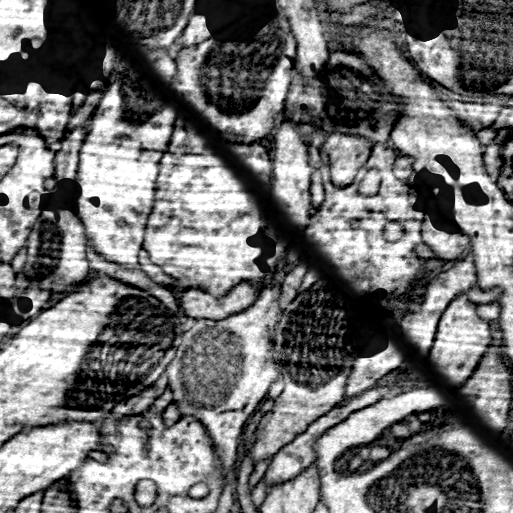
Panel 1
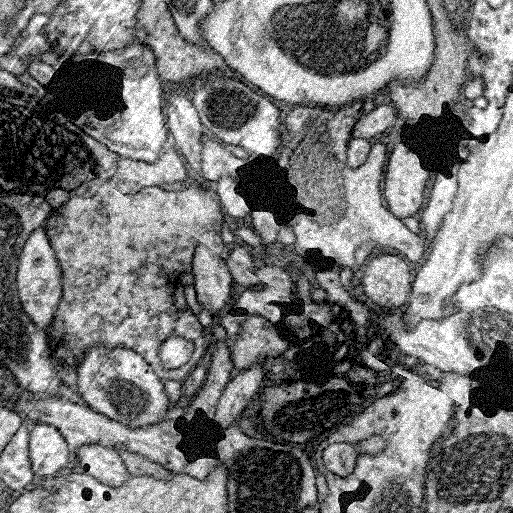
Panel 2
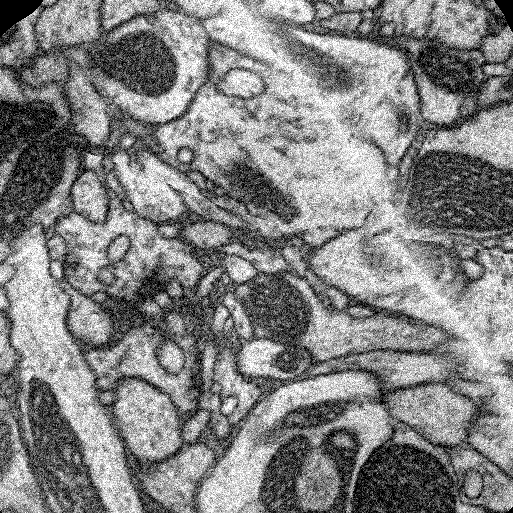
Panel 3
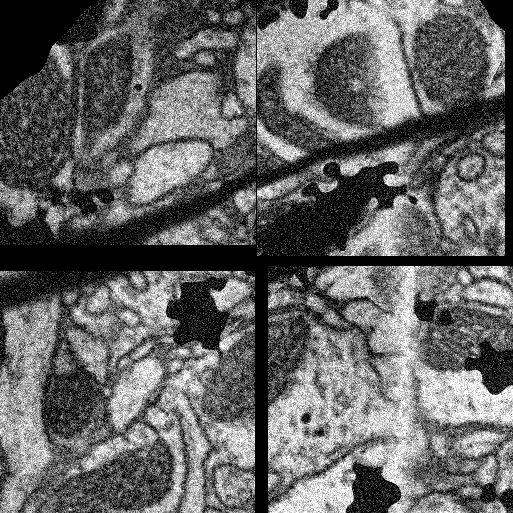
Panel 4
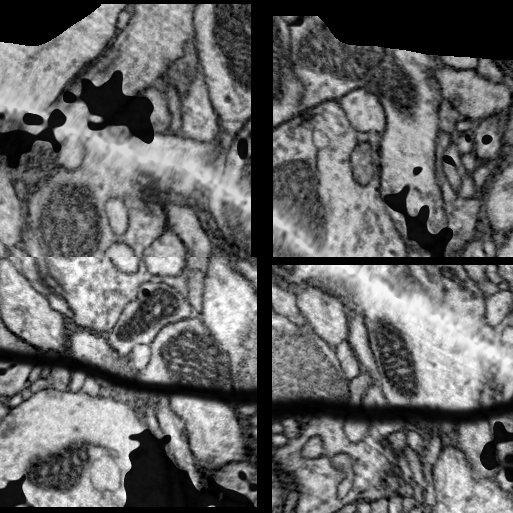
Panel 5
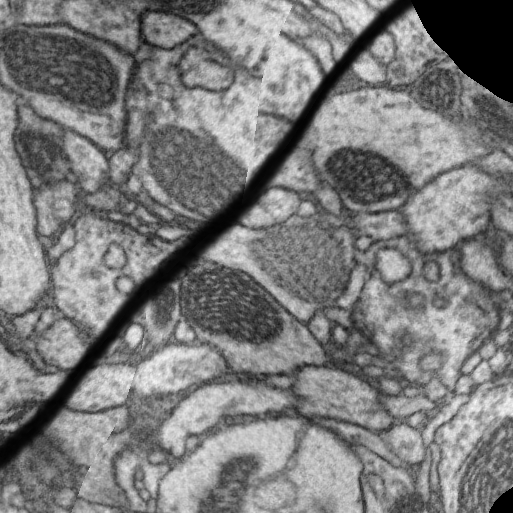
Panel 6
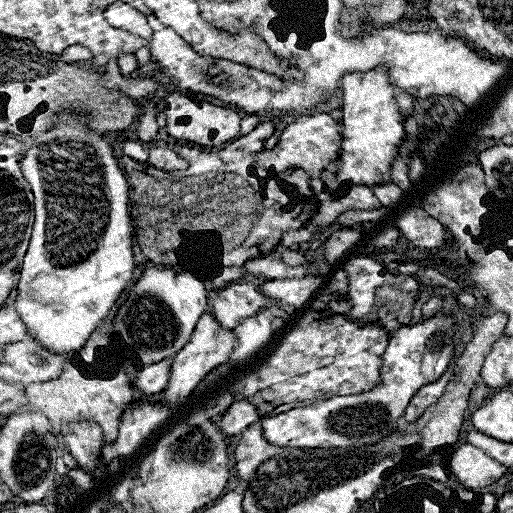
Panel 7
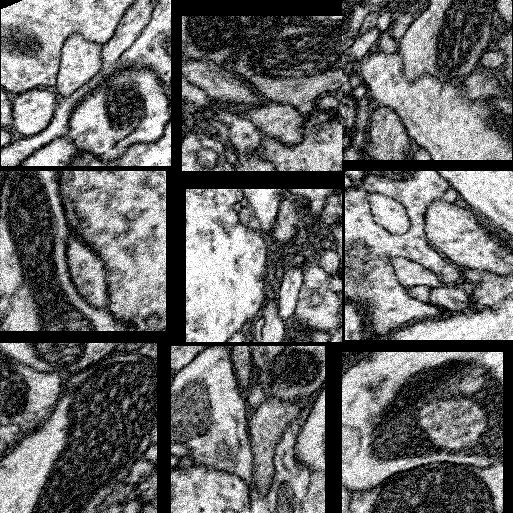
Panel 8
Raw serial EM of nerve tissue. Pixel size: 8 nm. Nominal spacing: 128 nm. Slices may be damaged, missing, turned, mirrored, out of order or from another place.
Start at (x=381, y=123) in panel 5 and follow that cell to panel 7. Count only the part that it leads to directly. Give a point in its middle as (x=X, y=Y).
(x=506, y=418)

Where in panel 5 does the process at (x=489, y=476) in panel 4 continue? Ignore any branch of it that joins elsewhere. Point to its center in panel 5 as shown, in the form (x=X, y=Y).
(x=498, y=306)

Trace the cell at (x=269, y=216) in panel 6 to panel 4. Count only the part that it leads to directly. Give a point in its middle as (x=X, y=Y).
(x=388, y=333)

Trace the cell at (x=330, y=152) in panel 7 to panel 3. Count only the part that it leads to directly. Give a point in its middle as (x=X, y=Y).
(x=92, y=325)

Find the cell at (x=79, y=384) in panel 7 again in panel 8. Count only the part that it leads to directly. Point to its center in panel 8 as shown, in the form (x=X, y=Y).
(x=267, y=427)

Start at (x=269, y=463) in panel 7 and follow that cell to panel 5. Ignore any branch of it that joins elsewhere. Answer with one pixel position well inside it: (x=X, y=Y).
(x=328, y=56)

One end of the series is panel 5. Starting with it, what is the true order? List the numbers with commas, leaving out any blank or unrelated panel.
5, 6, 4, 1, 3, 8, 2, 7

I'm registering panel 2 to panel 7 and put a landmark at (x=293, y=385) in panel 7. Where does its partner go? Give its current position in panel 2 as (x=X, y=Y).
(x=82, y=244)

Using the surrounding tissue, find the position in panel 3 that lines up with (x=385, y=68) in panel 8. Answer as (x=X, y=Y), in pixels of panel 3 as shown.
(x=36, y=297)

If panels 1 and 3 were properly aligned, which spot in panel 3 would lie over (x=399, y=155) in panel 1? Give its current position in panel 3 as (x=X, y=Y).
(x=47, y=231)

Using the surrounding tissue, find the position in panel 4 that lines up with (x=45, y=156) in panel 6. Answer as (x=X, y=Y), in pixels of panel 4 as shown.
(x=73, y=414)

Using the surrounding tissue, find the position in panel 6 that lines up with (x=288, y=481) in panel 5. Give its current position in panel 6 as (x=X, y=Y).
(x=397, y=392)

